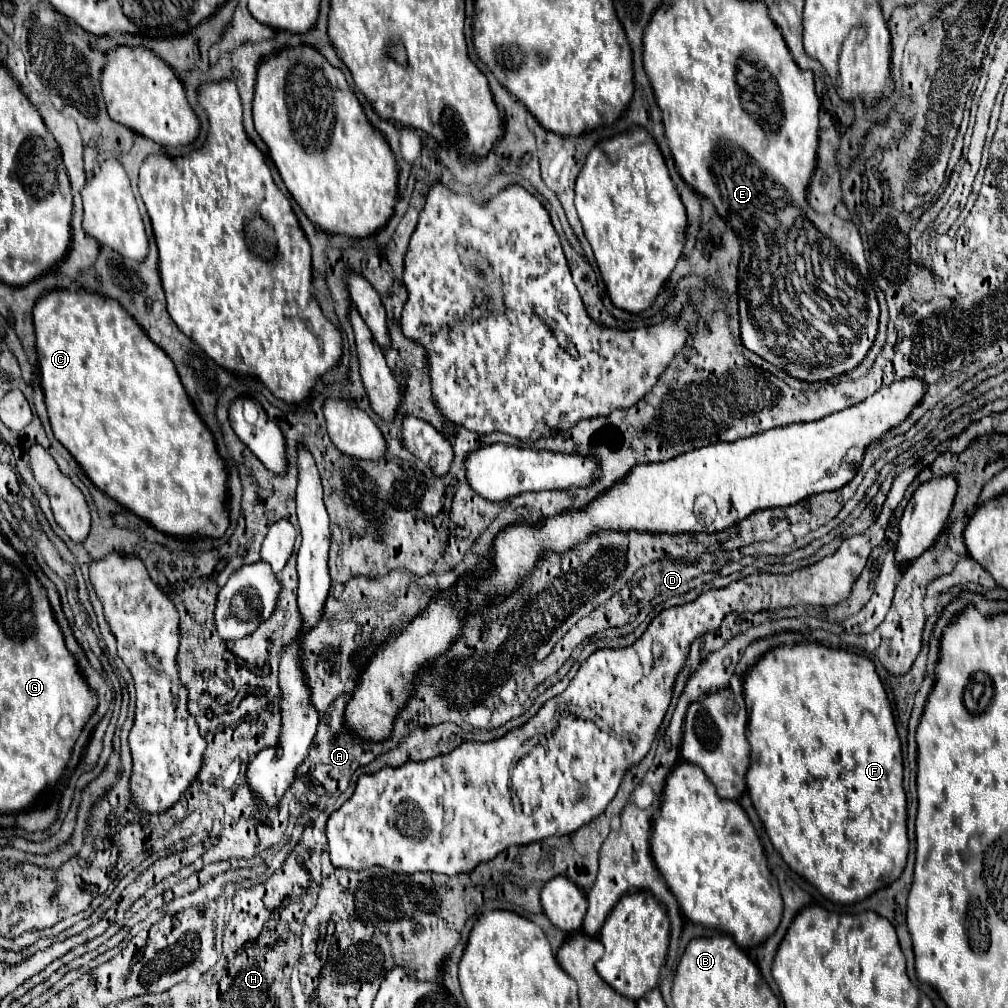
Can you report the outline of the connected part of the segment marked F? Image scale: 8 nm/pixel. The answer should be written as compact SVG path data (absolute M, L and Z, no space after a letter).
M802 642L792 646L778 646L768 650L744 676L744 700L748 708L748 728L746 738L750 744L750 768L746 772L746 786L752 798L752 804L764 822L764 828L770 836L770 842L784 858L784 862L802 878L806 878L814 888L818 888L828 900L838 904L852 904L864 900L872 892L880 890L876 886L888 886L900 878L906 856L908 856L908 838L906 838L906 796L902 788L902 750L896 732L896 722L892 708L886 696L886 690L876 674L876 668L870 658L850 654L846 650L836 650L818 642Z

